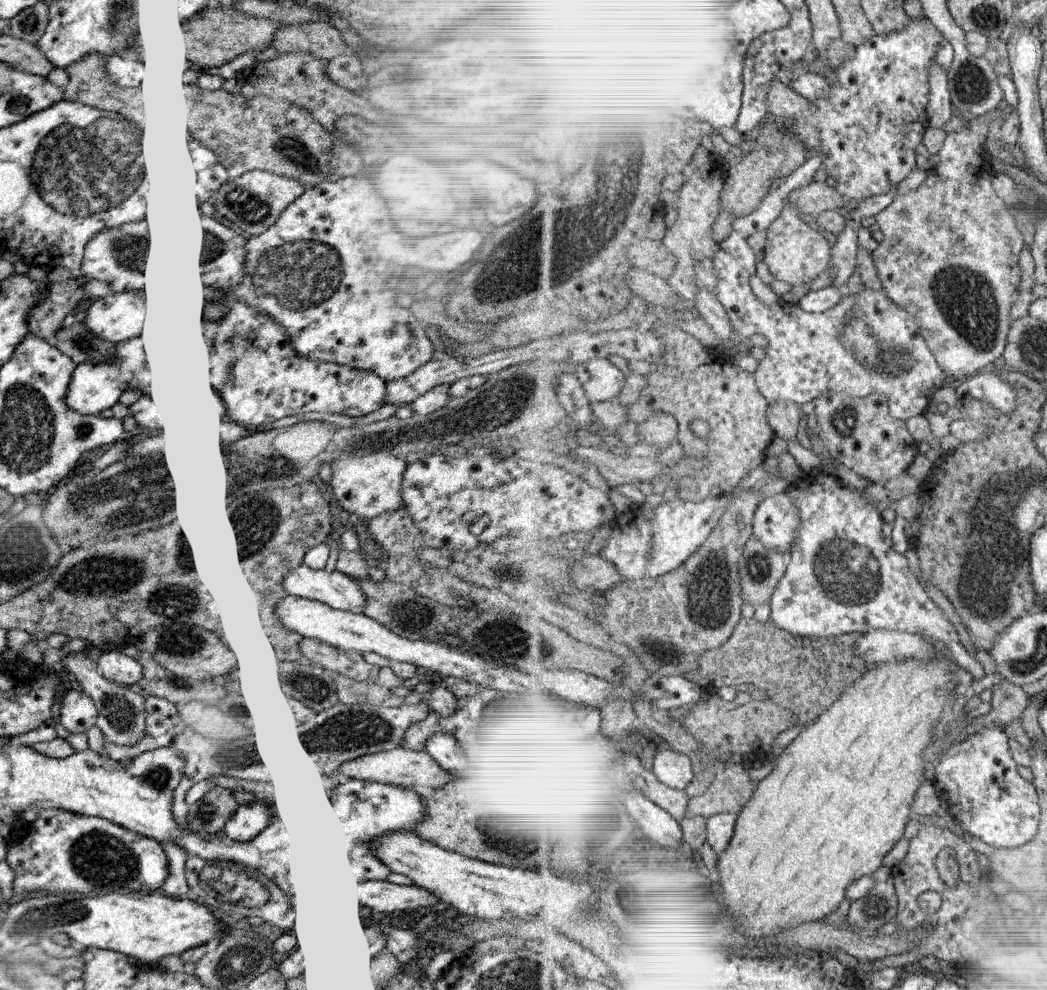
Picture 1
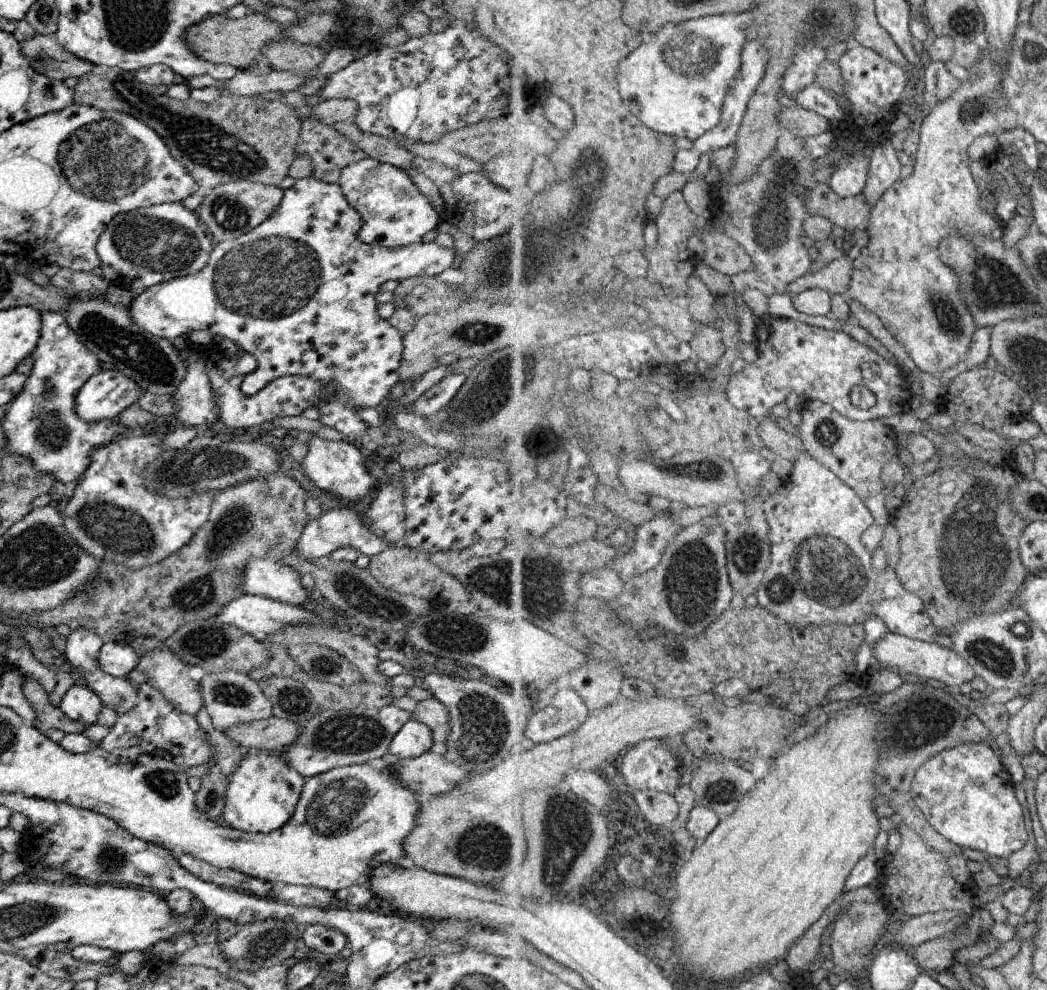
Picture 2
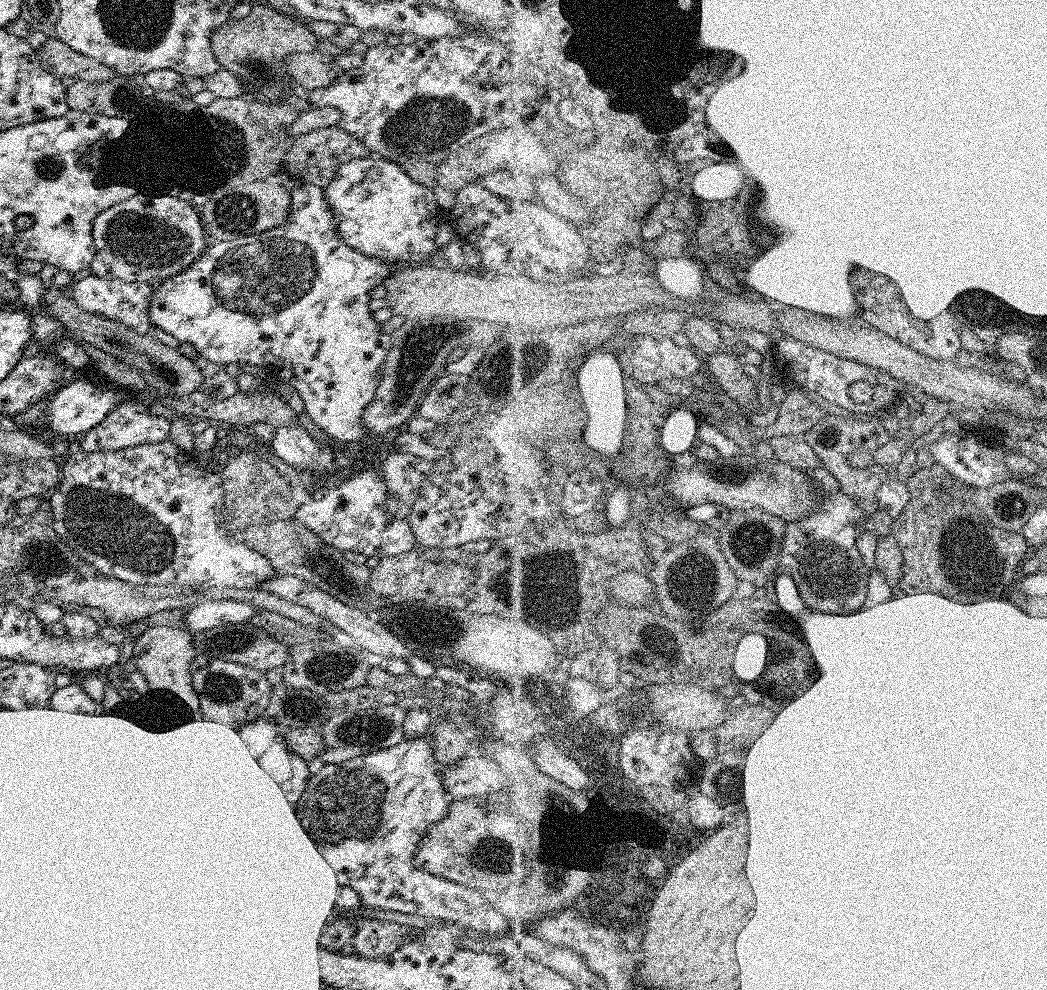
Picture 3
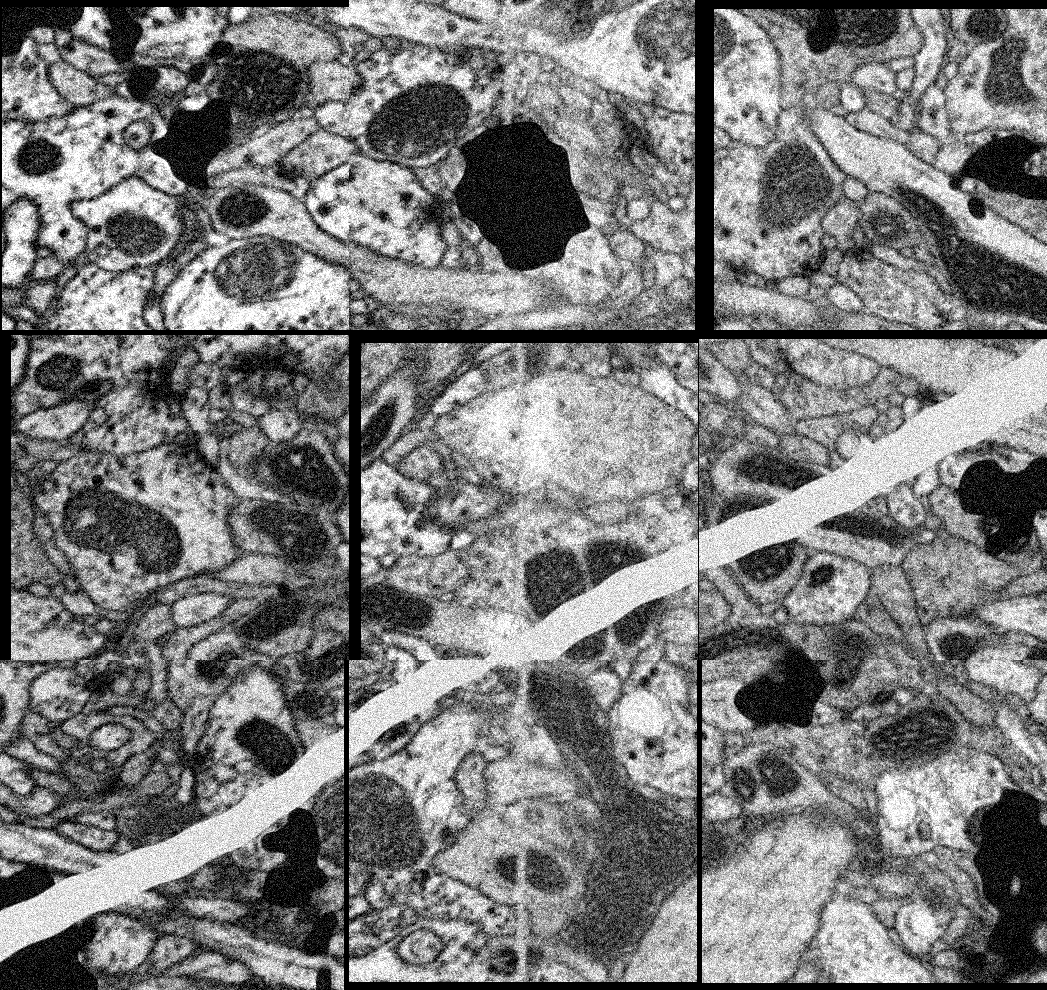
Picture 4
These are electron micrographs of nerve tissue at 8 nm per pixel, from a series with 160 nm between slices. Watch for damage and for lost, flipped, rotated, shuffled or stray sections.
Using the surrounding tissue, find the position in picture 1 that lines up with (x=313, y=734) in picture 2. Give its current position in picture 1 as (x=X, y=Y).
(x=333, y=730)

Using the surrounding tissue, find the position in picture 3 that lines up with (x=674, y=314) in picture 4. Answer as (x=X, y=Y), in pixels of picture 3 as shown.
(x=686, y=330)

